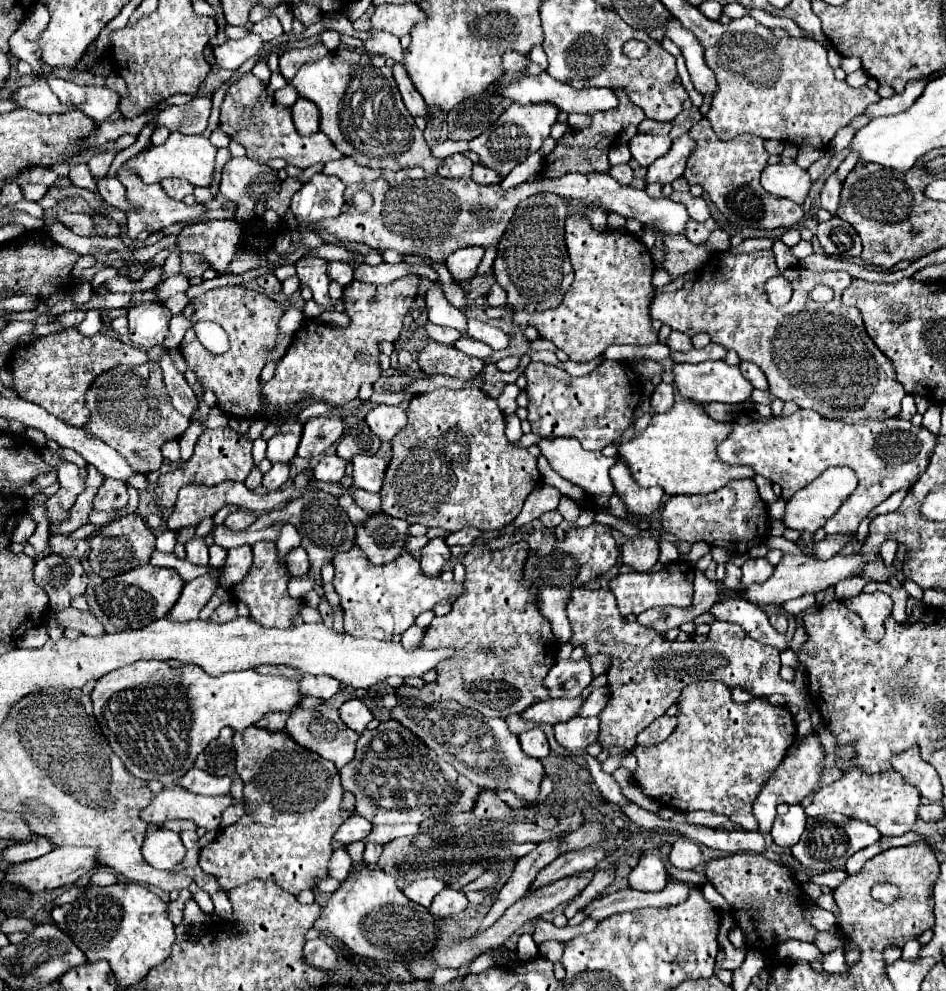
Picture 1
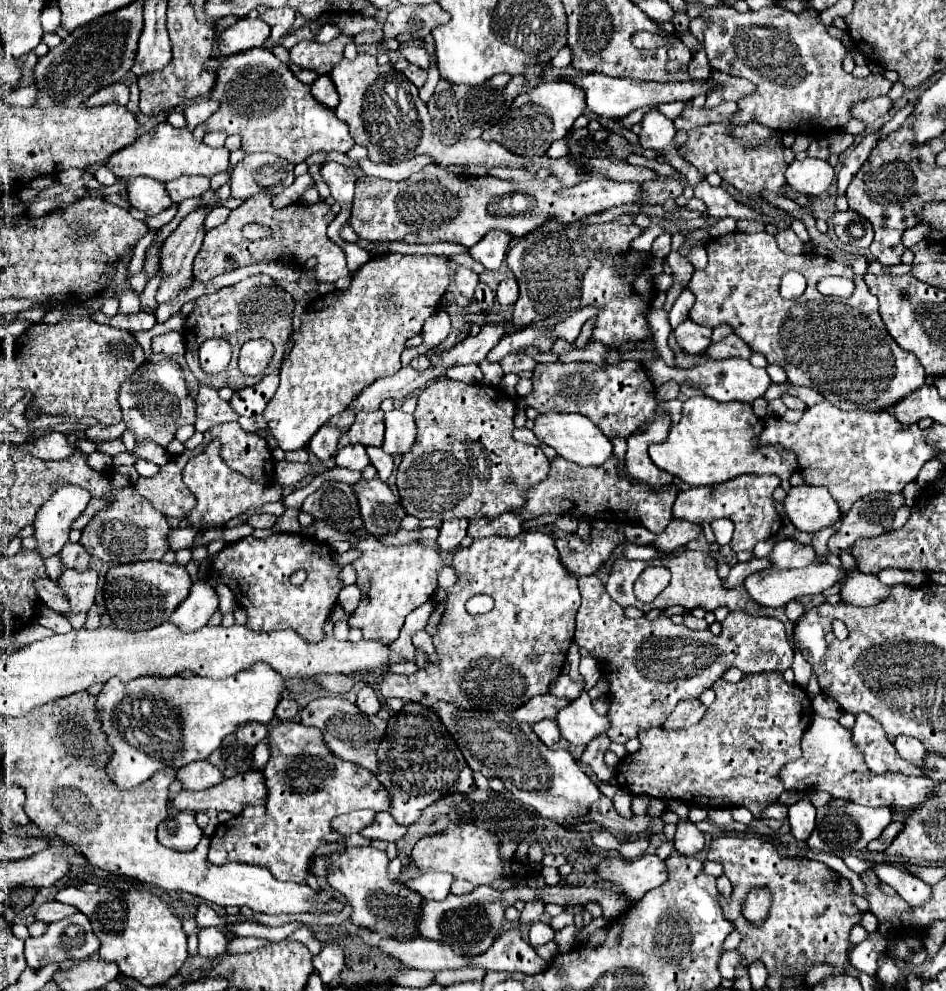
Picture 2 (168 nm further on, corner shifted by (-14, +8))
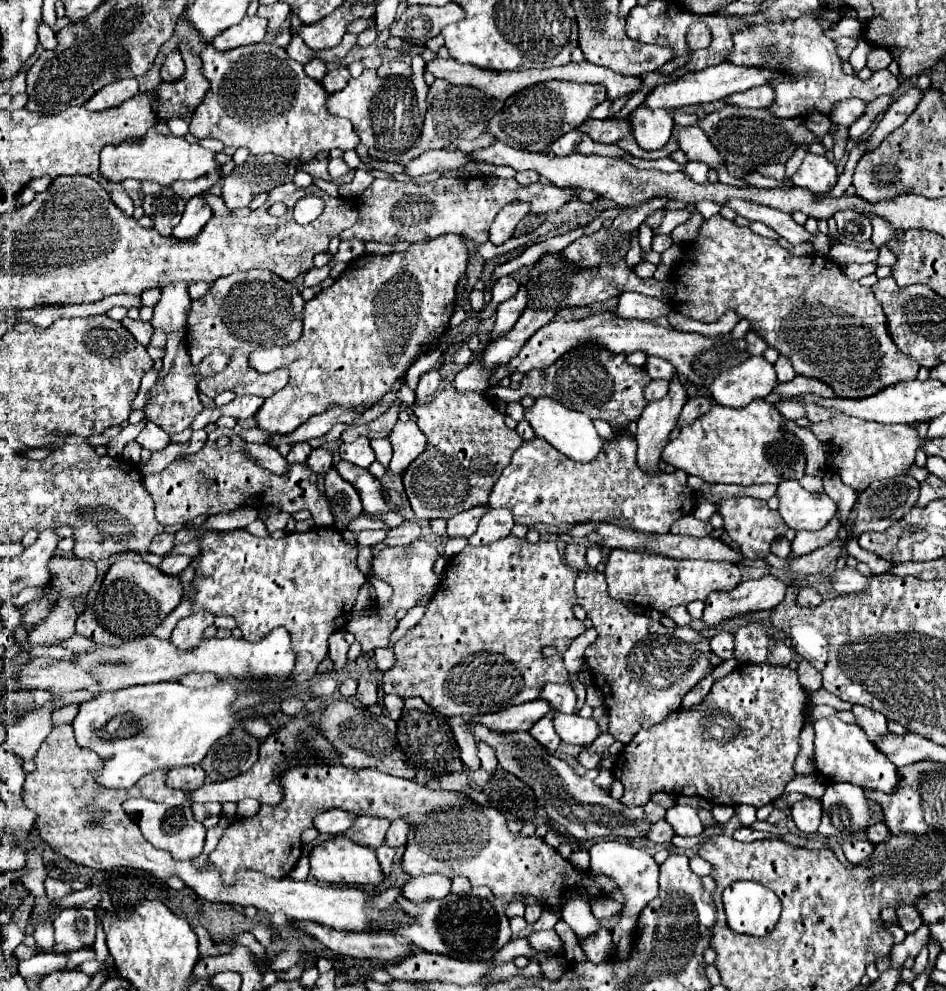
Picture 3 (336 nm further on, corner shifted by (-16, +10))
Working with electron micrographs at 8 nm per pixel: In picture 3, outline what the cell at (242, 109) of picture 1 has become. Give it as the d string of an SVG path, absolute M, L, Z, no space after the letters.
M256 43L246 47L236 47L230 51L216 51L212 45L202 49L202 73L210 81L210 89L204 101L196 107L194 117L190 121L190 133L196 139L218 139L224 145L246 147L252 155L274 153L288 161L300 159L310 161L318 151L330 149L356 149L360 143L358 133L352 129L352 123L342 117L334 117L326 109L328 93L324 91L320 81L310 79L302 65L288 57L288 53L272 43Z

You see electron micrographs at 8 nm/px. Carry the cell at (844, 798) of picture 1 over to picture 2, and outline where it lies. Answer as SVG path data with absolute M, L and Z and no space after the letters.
M858 713L856 725L852 729L852 739L856 747L864 753L868 769L872 769L872 773L876 775L890 773L890 771L904 773L904 775L916 775L916 777L924 775L920 767L916 767L914 763L898 755L894 745L886 739L882 725L874 717L866 713Z

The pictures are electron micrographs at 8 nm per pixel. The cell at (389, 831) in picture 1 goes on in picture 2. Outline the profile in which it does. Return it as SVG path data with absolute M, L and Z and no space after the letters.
M378 813L378 815L374 817L374 823L368 825L368 827L364 827L364 829L360 831L360 835L366 837L366 839L370 839L370 841L372 841L372 839L398 841L404 833L406 833L406 827L398 825L390 813Z

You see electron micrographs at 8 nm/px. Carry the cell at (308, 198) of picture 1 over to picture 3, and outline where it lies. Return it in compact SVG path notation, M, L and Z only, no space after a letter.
M330 159L328 173L330 173L330 177L332 177L332 179L342 179L348 171L350 171L350 167L348 167L342 159Z

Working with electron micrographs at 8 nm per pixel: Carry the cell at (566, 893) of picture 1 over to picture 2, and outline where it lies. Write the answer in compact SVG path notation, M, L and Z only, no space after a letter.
M386 937L380 941L380 951L398 959L410 969L428 969L428 971L444 971L444 969L460 969L466 967L470 957L456 955L448 945L428 939L394 939Z

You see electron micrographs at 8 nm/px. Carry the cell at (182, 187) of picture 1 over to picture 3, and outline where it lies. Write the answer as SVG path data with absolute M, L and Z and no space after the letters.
M216 171L216 173L208 173L208 175L204 175L204 177L198 177L198 179L194 179L194 181L176 181L176 183L172 183L172 189L174 189L184 201L188 201L188 199L192 199L192 197L196 197L196 195L202 195L202 193L210 191L212 185L218 183L218 179L220 179L220 173Z

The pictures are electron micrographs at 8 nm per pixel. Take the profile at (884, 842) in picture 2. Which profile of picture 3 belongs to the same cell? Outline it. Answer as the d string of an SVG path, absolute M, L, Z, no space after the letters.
M872 823L872 825L868 827L866 837L868 837L868 841L872 841L874 845L878 845L878 843L882 843L882 841L888 839L888 827L886 827L884 823Z

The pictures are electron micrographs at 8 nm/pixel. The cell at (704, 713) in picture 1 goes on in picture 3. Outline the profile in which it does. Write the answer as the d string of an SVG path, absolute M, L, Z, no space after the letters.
M738 665L730 675L726 675L724 679L720 679L718 683L712 685L708 697L692 707L690 711L684 711L684 709L678 709L676 713L672 713L666 721L662 721L660 725L654 725L654 727L648 727L648 729L642 729L640 733L636 733L636 737L622 749L616 765L614 765L614 775L616 779L624 785L624 797L622 797L622 803L626 807L636 807L636 805L646 805L650 801L650 795L652 793L658 793L658 791L664 791L668 795L696 795L696 797L702 797L706 799L708 803L712 805L754 805L756 809L762 807L762 805L768 805L772 803L786 787L786 783L790 779L796 777L796 771L794 771L794 761L798 757L798 751L800 751L800 731L806 723L806 707L808 707L808 695L806 691L802 689L800 681L798 681L798 675L796 671L792 671L790 667L774 667L774 665Z

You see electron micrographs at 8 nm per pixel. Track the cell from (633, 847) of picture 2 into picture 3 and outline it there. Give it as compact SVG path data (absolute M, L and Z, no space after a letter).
M658 821L658 823L654 823L652 827L650 827L650 831L648 831L648 835L646 835L646 839L650 841L650 843L670 843L670 839L674 837L674 831L672 831L672 827L666 823L666 821Z

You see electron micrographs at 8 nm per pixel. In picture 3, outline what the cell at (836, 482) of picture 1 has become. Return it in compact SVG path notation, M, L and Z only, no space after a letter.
M784 481L778 485L776 497L780 499L778 513L786 521L788 527L796 531L820 531L834 515L836 515L836 503L824 495L824 493L810 493L806 491L798 481Z

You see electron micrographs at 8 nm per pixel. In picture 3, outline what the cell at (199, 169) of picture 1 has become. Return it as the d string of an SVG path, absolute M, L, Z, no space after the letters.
M158 121L140 141L126 141L124 145L106 145L100 153L100 173L114 183L124 179L158 181L160 185L172 185L178 179L198 179L206 173L218 171L222 165L216 161L216 153L200 145L188 143L184 137L170 133L166 121Z

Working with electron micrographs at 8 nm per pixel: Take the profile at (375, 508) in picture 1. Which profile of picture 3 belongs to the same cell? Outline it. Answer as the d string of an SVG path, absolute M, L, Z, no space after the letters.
M248 445L248 453L264 469L268 469L268 471L272 471L276 475L284 475L288 471L288 461L274 447L268 447L268 445Z

